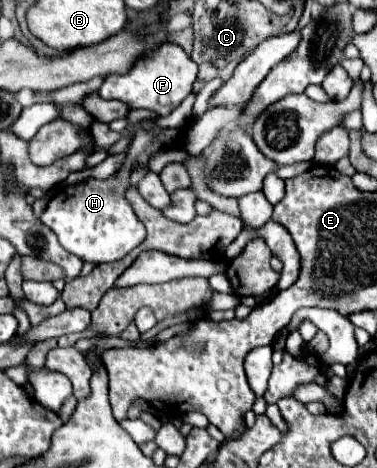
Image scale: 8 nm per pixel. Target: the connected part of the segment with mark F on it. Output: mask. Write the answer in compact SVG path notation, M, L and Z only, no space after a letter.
M163 43L151 51L151 57L141 57L125 75L107 75L101 89L97 91L101 99L119 100L129 103L133 109L145 107L159 115L169 115L193 89L197 79L197 63L175 43Z

